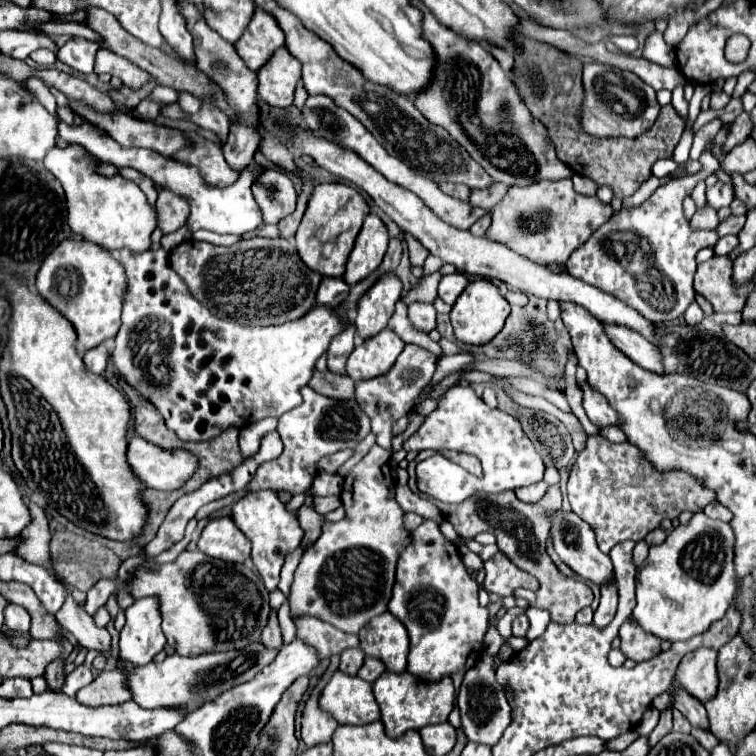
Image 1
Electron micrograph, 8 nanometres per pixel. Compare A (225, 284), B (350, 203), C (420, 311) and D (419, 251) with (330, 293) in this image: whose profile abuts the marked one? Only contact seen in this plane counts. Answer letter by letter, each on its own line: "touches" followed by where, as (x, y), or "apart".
A: touches (316, 290)
B: touches (332, 276)
C: apart
D: apart

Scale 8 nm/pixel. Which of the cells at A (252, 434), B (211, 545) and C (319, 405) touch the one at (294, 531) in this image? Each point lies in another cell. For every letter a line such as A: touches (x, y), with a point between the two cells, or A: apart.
A: apart
B: touches (242, 533)
C: touches (264, 489)

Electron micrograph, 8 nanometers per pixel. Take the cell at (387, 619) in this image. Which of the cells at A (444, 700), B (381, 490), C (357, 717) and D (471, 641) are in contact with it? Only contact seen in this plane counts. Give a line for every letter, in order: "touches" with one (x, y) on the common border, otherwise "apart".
A: touches (395, 671)
B: touches (371, 619)
C: apart
D: touches (407, 635)

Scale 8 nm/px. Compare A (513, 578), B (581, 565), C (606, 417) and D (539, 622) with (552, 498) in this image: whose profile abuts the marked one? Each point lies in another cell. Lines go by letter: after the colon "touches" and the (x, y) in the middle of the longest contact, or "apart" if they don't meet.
A: touches (524, 571)
B: touches (549, 520)
C: apart
D: touches (543, 609)

